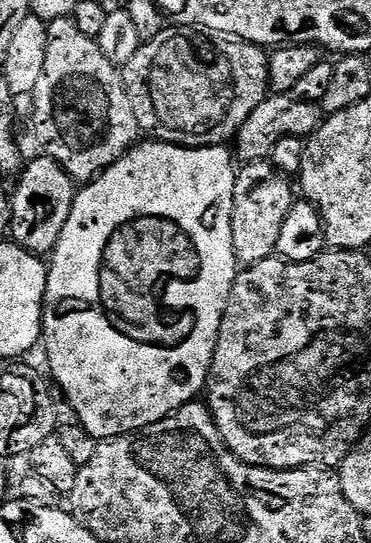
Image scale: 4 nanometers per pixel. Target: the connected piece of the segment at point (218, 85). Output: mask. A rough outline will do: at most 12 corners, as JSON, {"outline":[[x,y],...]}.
{"outline":[[161,30],[136,51],[165,137],[224,146],[270,95],[269,53]]}

